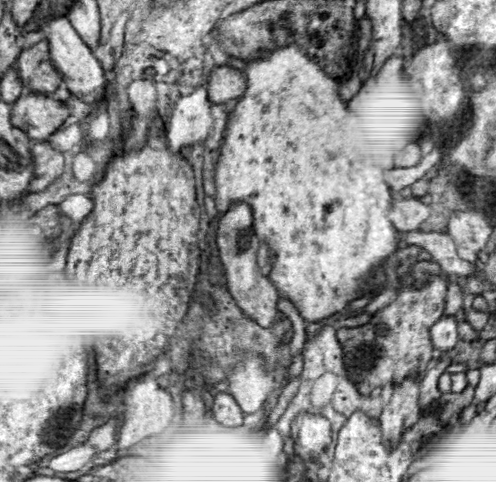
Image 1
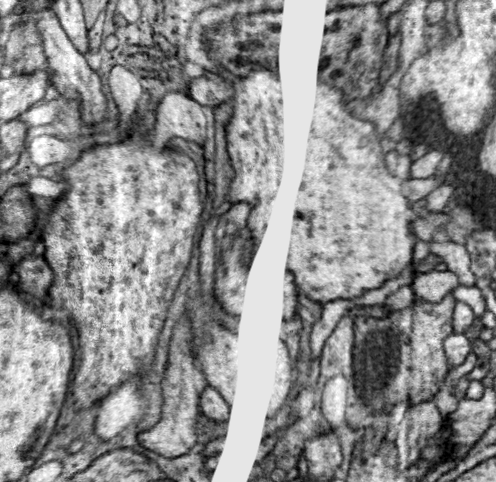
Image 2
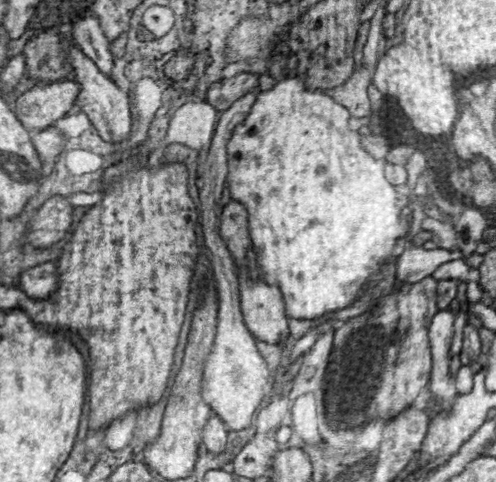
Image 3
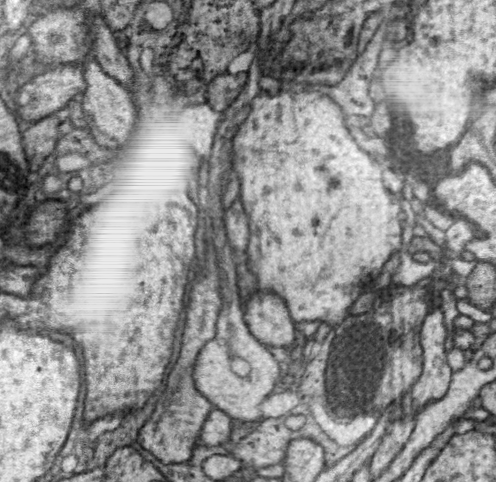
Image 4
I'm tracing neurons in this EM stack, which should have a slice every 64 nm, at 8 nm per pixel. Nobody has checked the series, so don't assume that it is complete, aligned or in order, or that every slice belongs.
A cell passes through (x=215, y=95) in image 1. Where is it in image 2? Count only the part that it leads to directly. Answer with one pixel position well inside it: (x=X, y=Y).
(x=204, y=92)

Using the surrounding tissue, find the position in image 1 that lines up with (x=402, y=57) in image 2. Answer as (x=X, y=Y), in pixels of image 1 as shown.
(x=378, y=52)

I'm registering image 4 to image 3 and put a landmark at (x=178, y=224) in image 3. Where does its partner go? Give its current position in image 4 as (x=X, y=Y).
(x=179, y=229)

